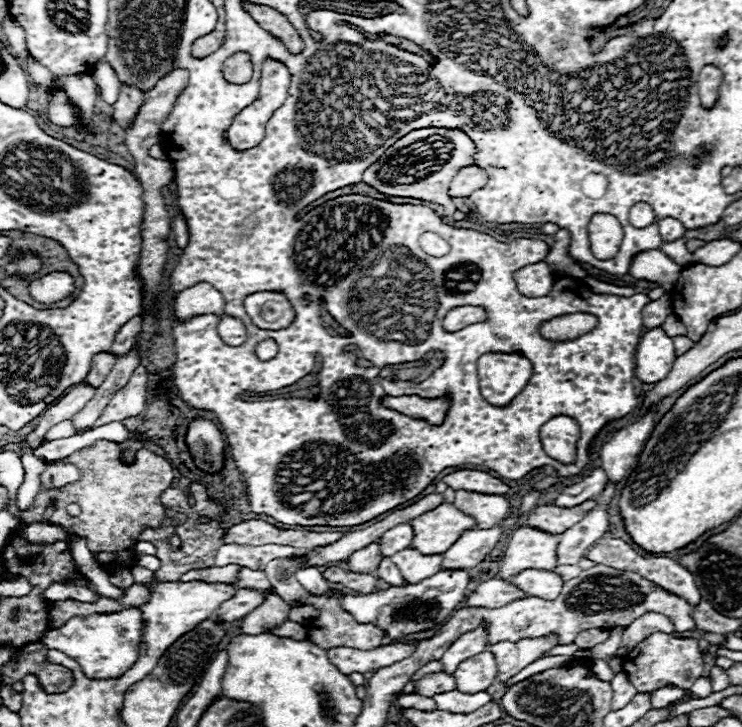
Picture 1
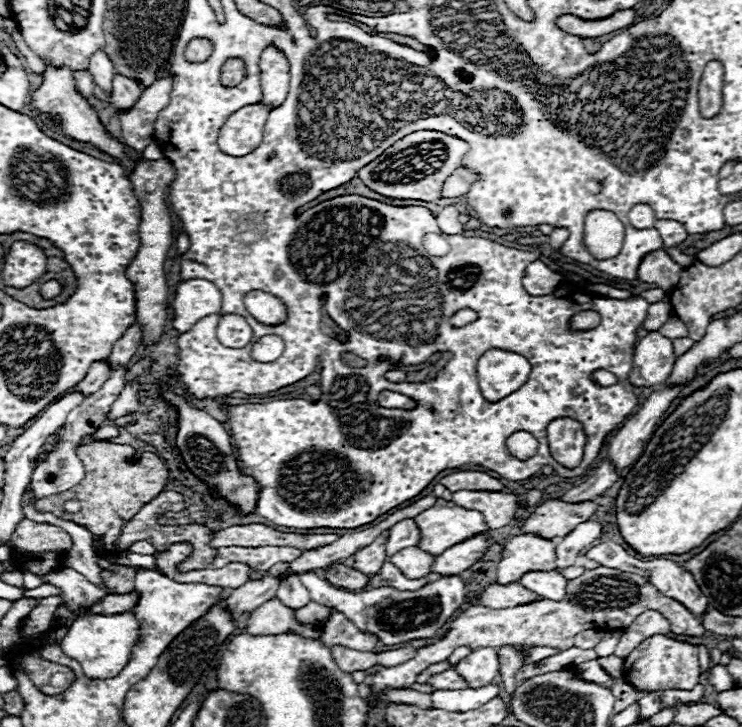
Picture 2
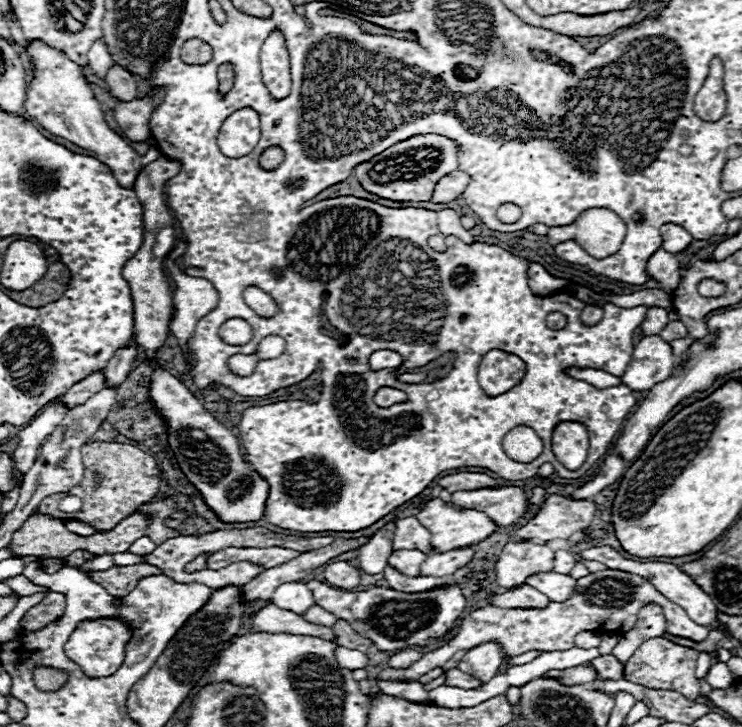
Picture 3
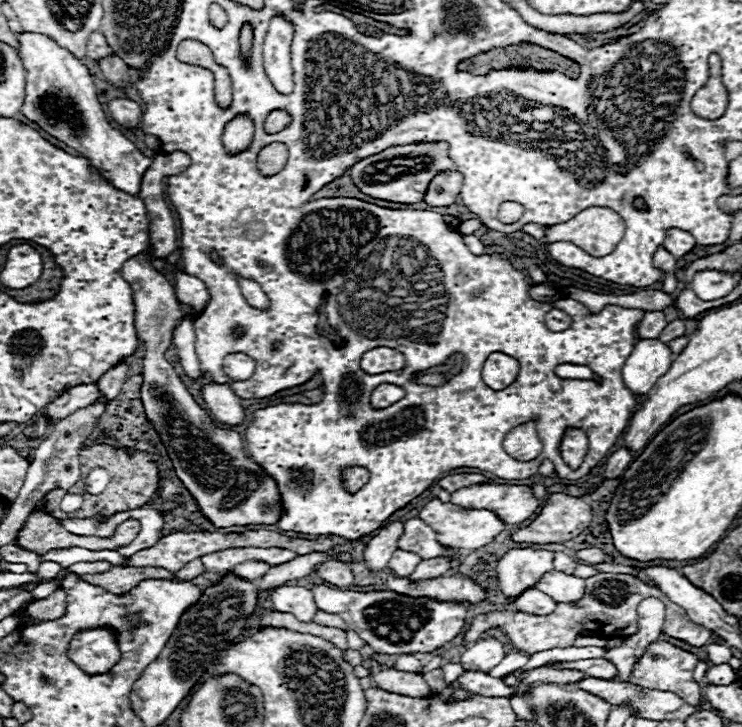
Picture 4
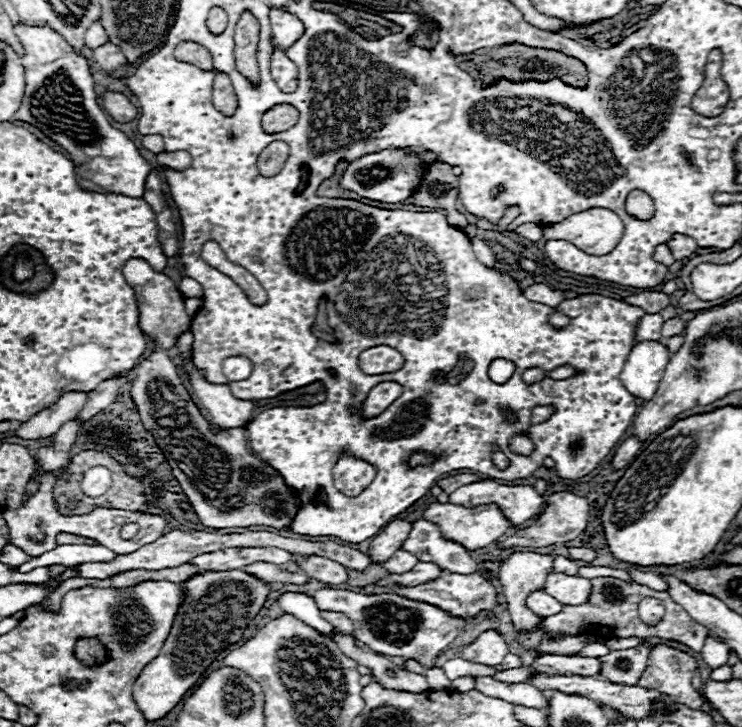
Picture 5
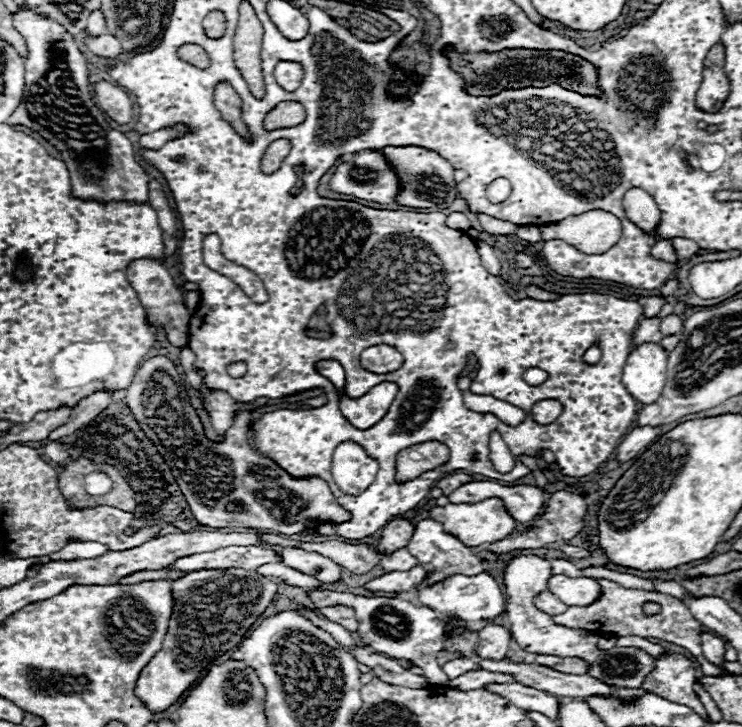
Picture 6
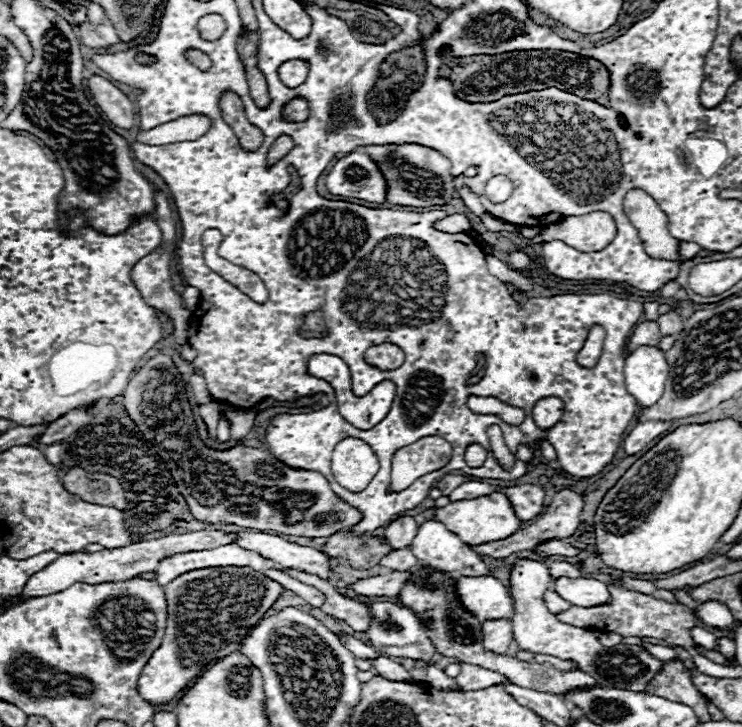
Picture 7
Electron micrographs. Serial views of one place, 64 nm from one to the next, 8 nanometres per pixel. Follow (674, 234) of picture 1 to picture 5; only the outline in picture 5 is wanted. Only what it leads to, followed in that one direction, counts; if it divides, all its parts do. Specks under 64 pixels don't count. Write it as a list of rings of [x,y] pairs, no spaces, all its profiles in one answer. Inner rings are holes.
[[[672,236],[668,240],[668,244],[670,244],[670,250],[674,252],[676,260],[692,256],[696,252],[696,248],[698,248],[698,244],[690,236]]]

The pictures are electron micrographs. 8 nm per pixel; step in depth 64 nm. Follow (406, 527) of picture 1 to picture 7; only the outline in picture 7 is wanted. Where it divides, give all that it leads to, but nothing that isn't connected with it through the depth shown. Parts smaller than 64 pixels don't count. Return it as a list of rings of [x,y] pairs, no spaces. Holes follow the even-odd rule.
[[[428,520],[418,528],[410,550],[422,564],[442,572],[456,572],[456,576],[490,576],[484,560],[436,520]]]

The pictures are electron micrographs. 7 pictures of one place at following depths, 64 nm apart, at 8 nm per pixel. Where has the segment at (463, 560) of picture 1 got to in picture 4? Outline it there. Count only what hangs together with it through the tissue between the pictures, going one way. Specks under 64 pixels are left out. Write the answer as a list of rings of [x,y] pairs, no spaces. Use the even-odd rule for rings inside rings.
[[[434,558],[434,560],[422,560],[414,572],[408,576],[408,580],[426,580],[426,578],[438,578],[444,576],[452,564],[446,558]]]

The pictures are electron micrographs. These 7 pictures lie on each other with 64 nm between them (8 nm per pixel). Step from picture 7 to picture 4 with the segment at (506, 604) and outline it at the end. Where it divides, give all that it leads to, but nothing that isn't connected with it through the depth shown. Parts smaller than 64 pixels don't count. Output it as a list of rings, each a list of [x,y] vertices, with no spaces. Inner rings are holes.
[[[388,574],[388,588],[412,596],[412,598],[432,598],[440,602],[454,602],[454,604],[478,604],[488,598],[486,590],[476,584],[470,576],[462,574],[448,574],[440,578],[420,580],[420,582],[408,582],[406,578],[398,578],[394,574]]]

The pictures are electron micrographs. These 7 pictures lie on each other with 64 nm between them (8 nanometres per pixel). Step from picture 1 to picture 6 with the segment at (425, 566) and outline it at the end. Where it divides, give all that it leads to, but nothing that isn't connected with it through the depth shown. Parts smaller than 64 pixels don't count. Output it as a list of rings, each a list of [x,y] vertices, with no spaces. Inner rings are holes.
[[[402,548],[402,550],[396,550],[388,556],[382,556],[380,560],[380,566],[386,570],[386,572],[402,572],[402,570],[410,570],[418,564],[418,560],[408,552],[408,548]]]

